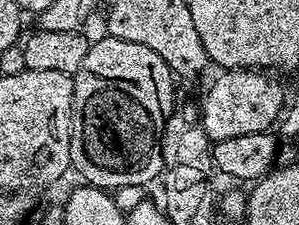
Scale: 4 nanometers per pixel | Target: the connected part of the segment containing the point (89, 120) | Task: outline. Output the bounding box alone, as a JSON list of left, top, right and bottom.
[71,36,176,192]

